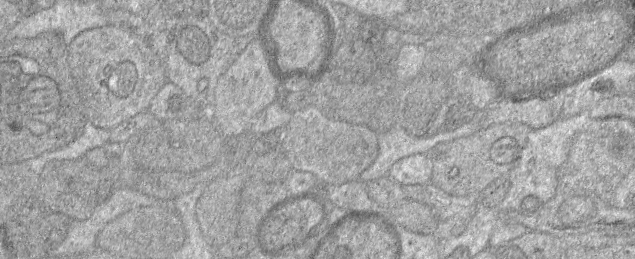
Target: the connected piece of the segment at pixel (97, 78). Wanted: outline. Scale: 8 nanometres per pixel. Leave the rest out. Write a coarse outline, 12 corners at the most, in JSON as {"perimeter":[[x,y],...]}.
{"perimeter":[[114,25],[67,46],[87,122],[111,130],[168,81],[145,38]]}

